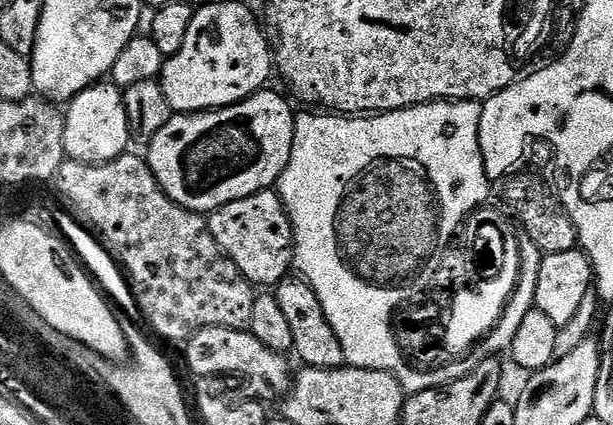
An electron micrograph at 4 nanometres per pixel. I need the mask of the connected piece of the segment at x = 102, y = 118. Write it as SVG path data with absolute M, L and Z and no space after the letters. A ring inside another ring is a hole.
M98 82L84 88L74 100L68 101L65 113L65 133L63 146L70 160L102 164L126 155L125 148L131 141L129 119L125 109L122 89L112 82ZM106 83L106 84L105 84Z

